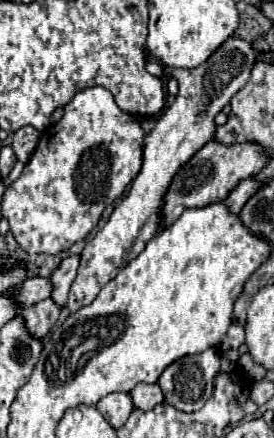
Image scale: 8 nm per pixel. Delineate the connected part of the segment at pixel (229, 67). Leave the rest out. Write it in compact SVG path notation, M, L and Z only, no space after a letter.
M231 36L215 54L193 70L173 70L173 76L179 82L179 94L175 102L159 116L155 128L145 138L143 150L143 168L133 180L129 194L121 200L121 204L113 210L107 224L89 240L81 252L81 266L77 278L71 284L67 308L77 312L85 304L91 304L109 280L113 280L119 270L135 258L143 246L159 232L159 212L163 204L163 194L175 176L175 172L197 152L201 150L215 134L215 116L223 110L225 104L249 82L251 68L255 66L257 54L253 44Z

